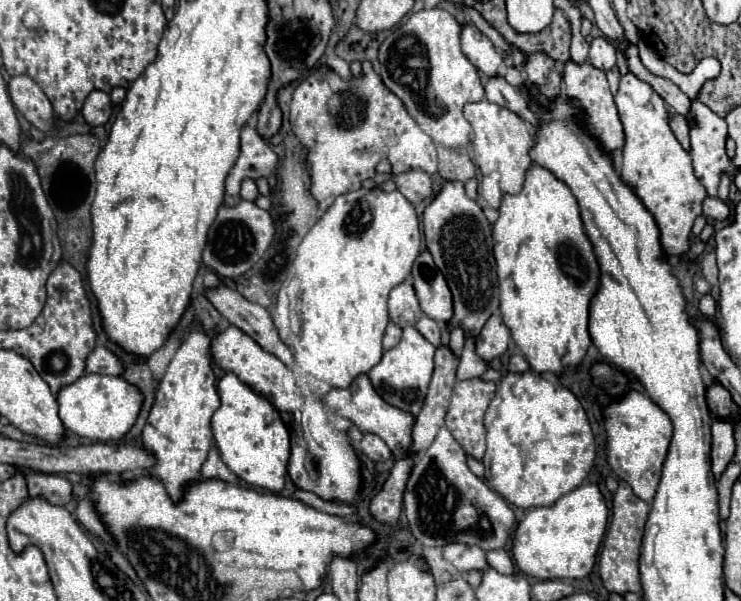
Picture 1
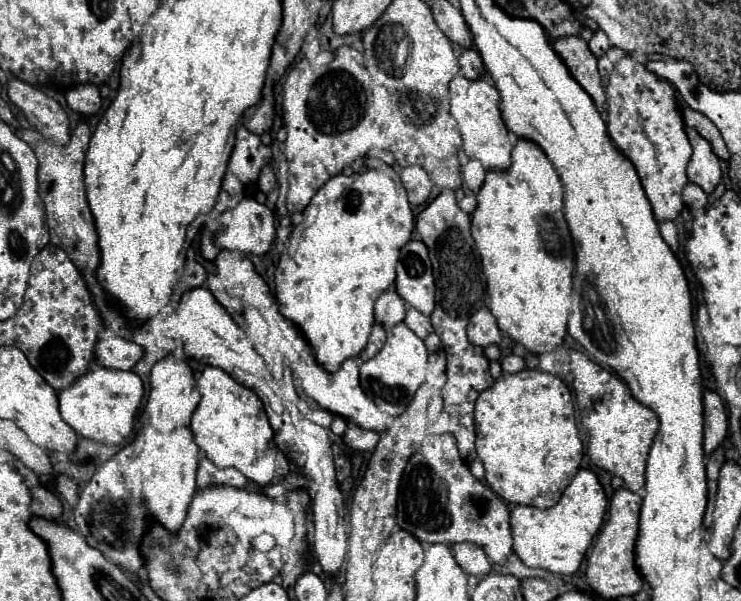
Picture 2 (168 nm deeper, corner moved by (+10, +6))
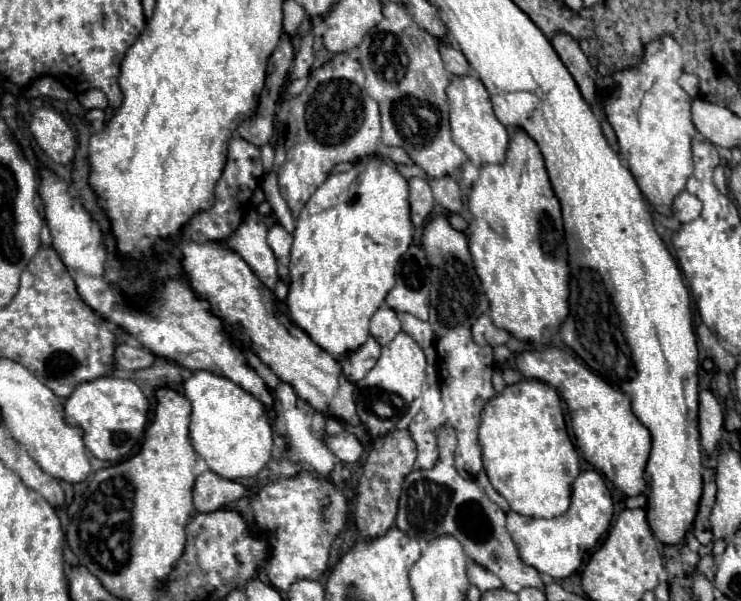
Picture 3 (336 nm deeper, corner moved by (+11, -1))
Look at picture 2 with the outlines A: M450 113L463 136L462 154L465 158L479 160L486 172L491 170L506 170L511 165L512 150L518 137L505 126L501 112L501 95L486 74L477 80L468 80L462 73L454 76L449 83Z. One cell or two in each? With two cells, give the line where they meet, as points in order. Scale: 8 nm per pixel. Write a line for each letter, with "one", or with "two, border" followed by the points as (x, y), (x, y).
A: one

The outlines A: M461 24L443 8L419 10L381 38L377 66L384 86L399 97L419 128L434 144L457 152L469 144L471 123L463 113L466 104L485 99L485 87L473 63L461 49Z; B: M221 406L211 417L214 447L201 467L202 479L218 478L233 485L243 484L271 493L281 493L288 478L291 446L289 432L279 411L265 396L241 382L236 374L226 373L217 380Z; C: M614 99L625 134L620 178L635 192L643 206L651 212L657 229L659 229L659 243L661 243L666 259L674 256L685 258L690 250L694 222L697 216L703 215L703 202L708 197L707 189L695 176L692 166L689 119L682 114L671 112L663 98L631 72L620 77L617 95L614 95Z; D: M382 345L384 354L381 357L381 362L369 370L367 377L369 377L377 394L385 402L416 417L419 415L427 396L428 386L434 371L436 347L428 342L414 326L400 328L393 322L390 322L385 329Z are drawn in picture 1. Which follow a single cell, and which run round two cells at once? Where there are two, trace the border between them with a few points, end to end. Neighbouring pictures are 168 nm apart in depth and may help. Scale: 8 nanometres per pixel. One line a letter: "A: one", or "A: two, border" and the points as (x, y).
A: one
B: two, border (215, 446), (222, 461), (241, 483)
C: two, border (671, 112), (668, 126), (678, 143), (689, 153)
D: two, border (402, 328), (399, 340), (384, 351)

